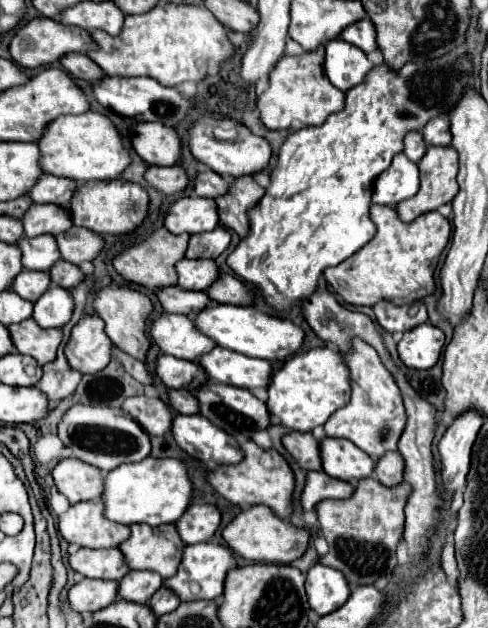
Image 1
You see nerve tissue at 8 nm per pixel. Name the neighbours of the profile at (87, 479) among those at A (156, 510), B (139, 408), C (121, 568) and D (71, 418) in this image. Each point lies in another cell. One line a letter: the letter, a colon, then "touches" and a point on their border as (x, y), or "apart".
A: touches (103, 486)
B: apart
C: apart
D: touches (89, 463)

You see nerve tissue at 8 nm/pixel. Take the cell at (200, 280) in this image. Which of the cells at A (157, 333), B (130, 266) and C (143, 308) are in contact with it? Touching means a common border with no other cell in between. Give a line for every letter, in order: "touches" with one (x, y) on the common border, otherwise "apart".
A: apart
B: touches (176, 271)
C: apart

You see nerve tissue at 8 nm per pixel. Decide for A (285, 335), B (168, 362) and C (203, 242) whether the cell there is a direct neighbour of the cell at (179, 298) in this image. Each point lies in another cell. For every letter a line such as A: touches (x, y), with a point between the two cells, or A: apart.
A: touches (203, 309)
B: apart
C: apart

